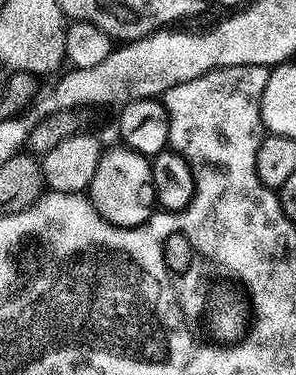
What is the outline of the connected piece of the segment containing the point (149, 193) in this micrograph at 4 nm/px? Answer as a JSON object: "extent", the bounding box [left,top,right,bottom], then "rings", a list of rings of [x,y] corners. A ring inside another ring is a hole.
{"extent":[87,147,155,229],"rings":[[[116,147],[117,149],[106,148],[99,159],[99,167],[95,167],[95,179],[91,179],[87,196],[93,202],[94,207],[99,211],[99,215],[107,223],[118,225],[124,229],[130,229],[136,225],[144,223],[153,212],[155,212],[155,187],[151,179],[151,161],[144,157],[142,153],[136,153],[133,149]]]}

